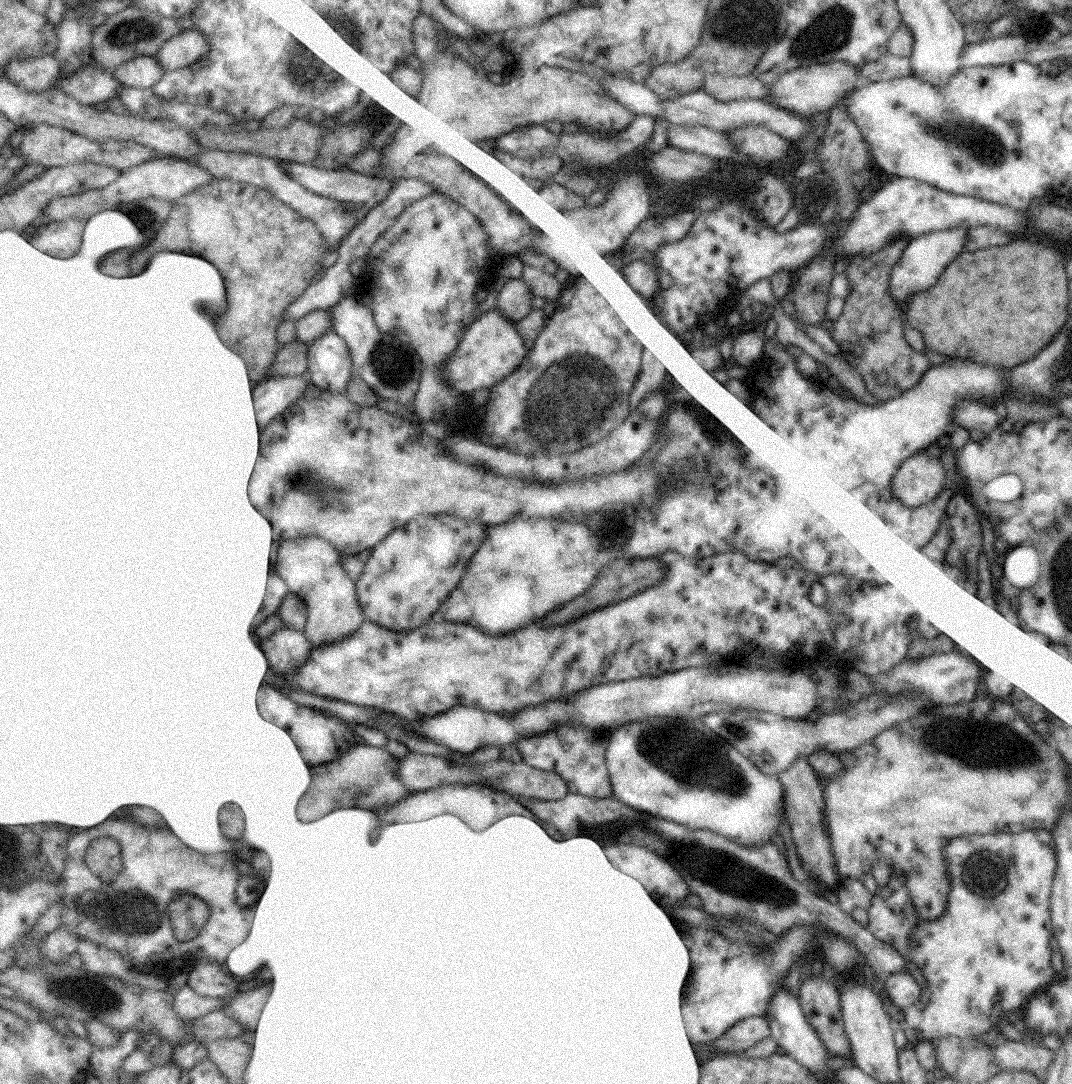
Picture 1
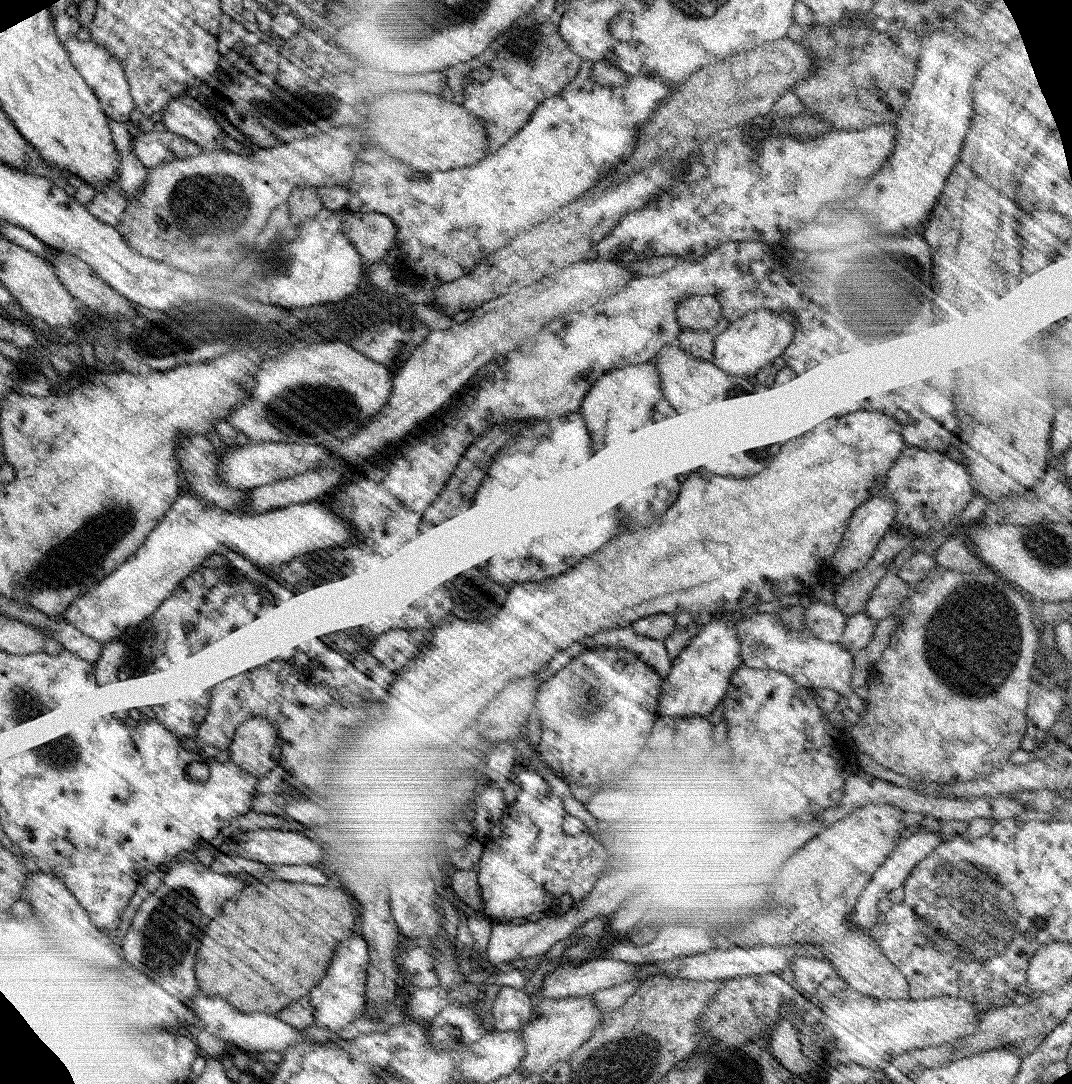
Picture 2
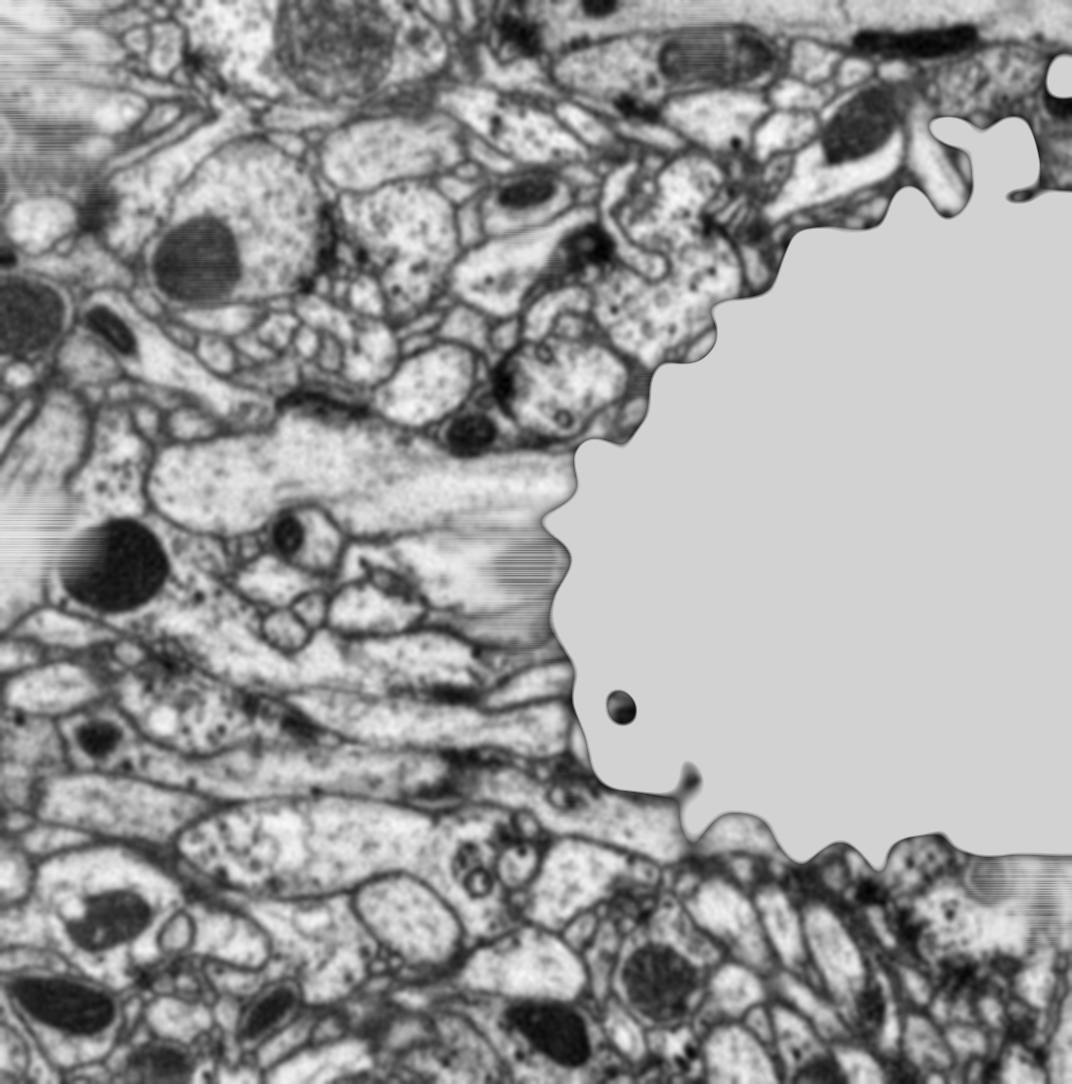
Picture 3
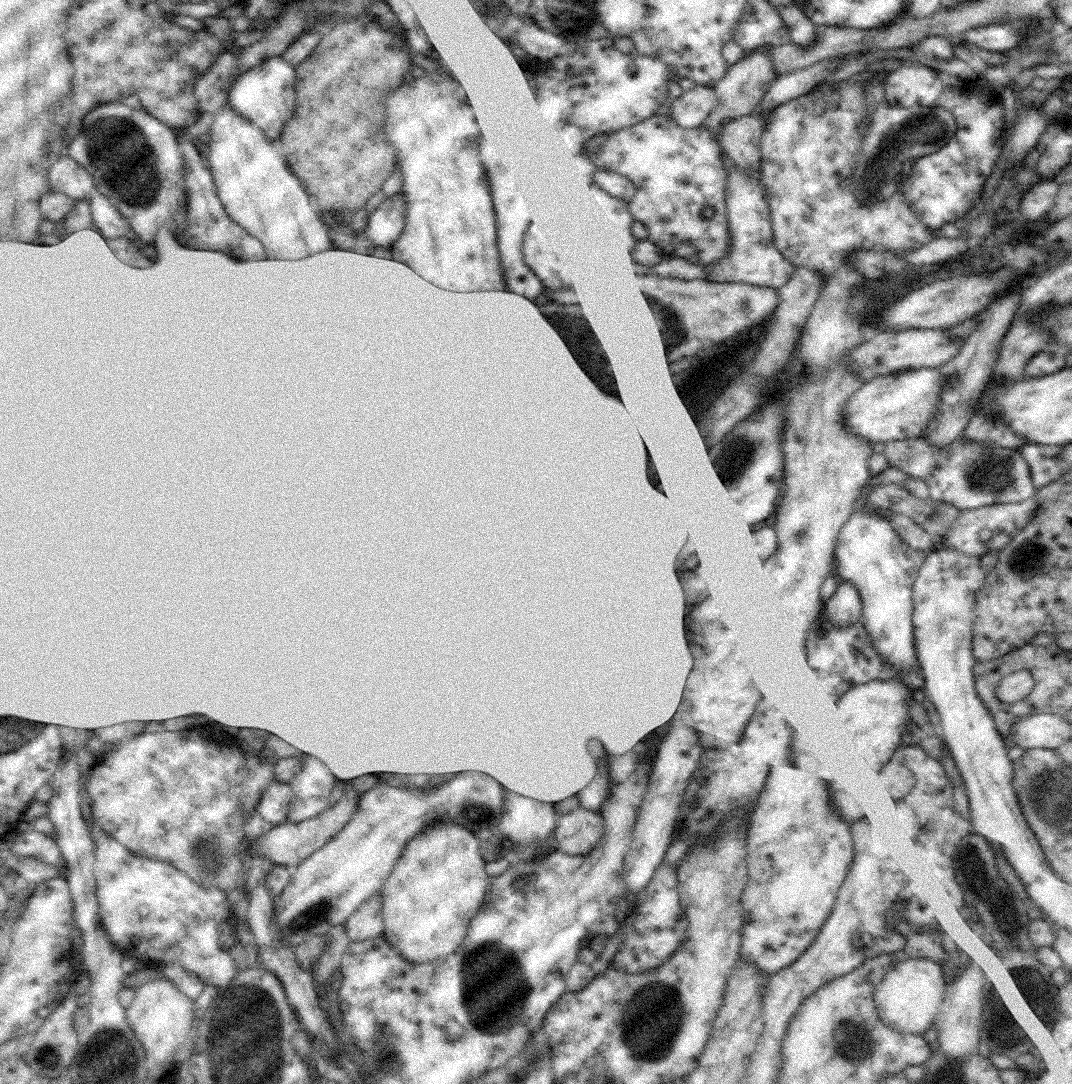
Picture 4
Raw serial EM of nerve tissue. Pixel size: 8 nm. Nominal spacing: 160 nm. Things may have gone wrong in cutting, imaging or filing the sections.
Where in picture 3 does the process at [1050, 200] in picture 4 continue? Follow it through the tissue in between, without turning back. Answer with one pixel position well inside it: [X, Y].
[918, 985]

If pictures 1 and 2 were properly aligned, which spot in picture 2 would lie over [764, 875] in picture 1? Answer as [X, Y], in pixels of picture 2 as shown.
[171, 345]

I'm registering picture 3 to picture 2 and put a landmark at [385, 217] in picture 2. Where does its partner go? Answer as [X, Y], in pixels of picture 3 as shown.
[512, 886]

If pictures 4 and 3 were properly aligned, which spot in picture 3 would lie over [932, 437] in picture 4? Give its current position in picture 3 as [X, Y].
[680, 919]

